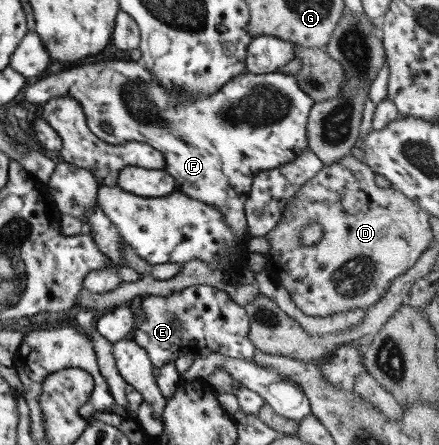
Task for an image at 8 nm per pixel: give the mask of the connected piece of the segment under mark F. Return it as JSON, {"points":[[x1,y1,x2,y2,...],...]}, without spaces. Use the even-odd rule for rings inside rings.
{"points":[[126,58,123,61,111,60,68,67,58,74,36,79,33,84,27,84,21,93,23,102,35,104,53,97,65,98,67,95,81,105,87,127,102,142,111,145,141,142,157,150,163,156,164,171,174,178,177,188,189,195,189,198,217,207,239,241,251,237,244,217,244,202,253,175,292,162,308,150,306,122,313,101,297,87,294,76,276,71,268,74,243,72,225,82,219,90,214,90,208,98,191,99,185,95,179,97,183,93,177,89,170,94,141,63],[103,126,109,126,111,132,105,132]]}

